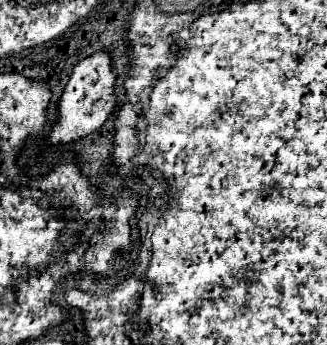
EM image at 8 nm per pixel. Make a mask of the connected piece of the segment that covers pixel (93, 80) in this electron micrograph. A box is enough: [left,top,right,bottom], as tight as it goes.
[50,50,120,144]

